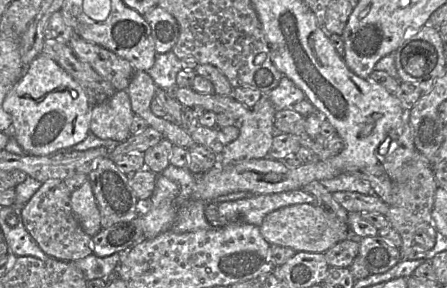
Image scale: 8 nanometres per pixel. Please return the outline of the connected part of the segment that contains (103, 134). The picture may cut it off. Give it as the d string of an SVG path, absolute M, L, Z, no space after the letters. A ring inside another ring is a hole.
M118 90L103 103L92 107L90 131L101 139L125 141L130 134L134 113L126 90Z

